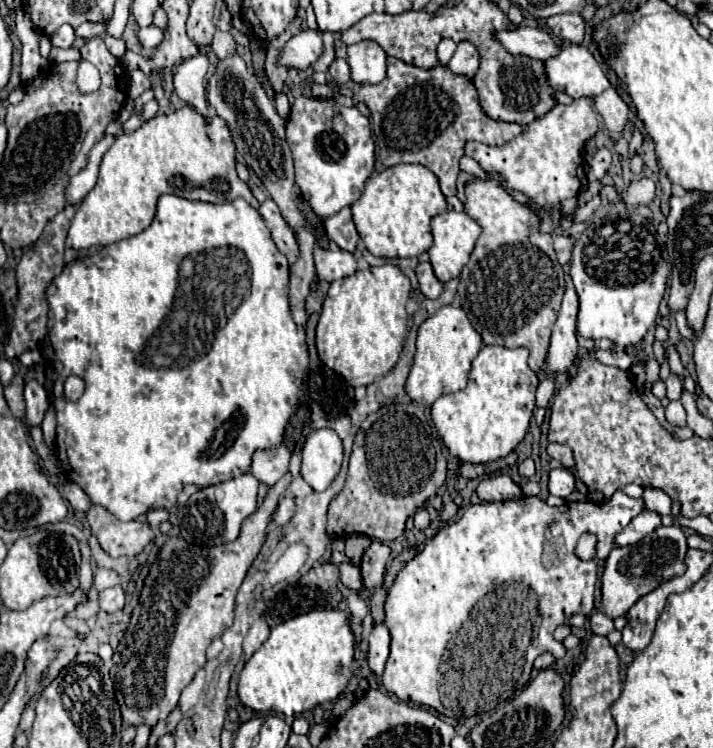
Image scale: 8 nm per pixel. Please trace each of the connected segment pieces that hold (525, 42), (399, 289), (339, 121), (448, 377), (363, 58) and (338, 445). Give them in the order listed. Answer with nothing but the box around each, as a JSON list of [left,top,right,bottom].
[[496,28,560,60],[316,264,410,388],[286,96,376,218],[406,306,482,408],[348,42,386,84],[302,428,342,492]]

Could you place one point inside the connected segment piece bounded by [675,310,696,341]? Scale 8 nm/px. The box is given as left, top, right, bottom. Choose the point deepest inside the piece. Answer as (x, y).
(684, 328)

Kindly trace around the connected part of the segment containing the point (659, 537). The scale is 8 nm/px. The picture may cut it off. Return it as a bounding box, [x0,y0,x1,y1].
[602,526,686,618]

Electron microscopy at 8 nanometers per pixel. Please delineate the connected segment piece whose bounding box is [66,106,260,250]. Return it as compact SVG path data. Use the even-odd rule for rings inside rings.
M188 106L170 114L158 114L136 132L118 136L102 158L98 184L72 218L66 248L88 250L144 232L154 220L160 194L166 192L178 192L182 198L214 204L244 198L252 208L258 208L258 200L236 176L236 168L232 168L234 154L236 146L228 124L220 116L214 116L212 124L206 126L204 118Z

